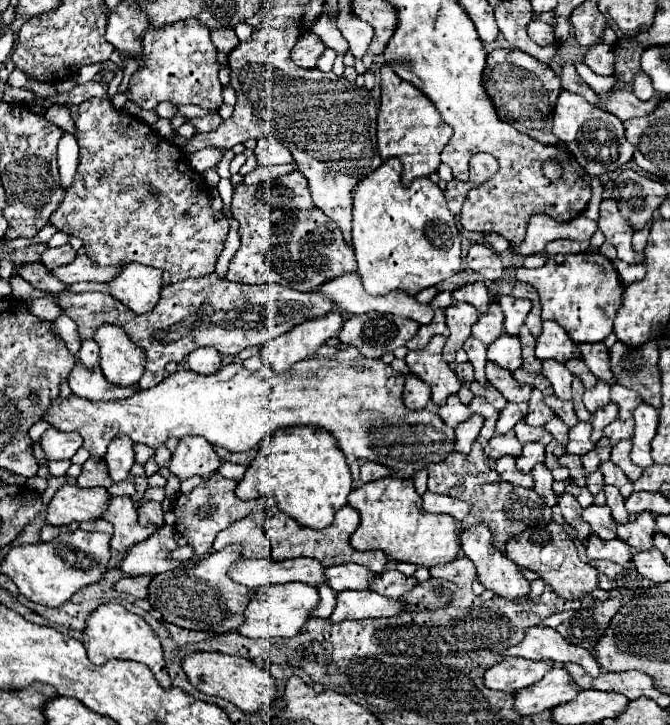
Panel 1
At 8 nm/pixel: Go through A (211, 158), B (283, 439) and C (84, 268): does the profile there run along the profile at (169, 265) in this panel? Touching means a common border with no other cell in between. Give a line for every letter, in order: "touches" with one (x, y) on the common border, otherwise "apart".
A: touches (191, 166)
B: apart
C: touches (100, 264)

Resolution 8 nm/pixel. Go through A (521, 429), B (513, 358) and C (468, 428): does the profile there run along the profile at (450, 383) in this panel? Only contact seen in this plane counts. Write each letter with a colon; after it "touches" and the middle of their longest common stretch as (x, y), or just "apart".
A: apart
B: apart
C: apart

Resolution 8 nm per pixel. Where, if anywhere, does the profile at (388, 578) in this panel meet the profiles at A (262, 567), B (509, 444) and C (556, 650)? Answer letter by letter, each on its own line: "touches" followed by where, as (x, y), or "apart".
A: apart
B: apart
C: apart

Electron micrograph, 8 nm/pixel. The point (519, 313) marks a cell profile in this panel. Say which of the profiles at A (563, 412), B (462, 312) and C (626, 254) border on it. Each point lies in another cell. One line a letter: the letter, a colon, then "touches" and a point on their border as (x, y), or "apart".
A: apart
B: apart
C: apart

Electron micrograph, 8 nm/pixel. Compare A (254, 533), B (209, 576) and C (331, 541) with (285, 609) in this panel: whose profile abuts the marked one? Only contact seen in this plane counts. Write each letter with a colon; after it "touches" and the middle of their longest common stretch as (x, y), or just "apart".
A: apart
B: touches (244, 610)
C: apart

